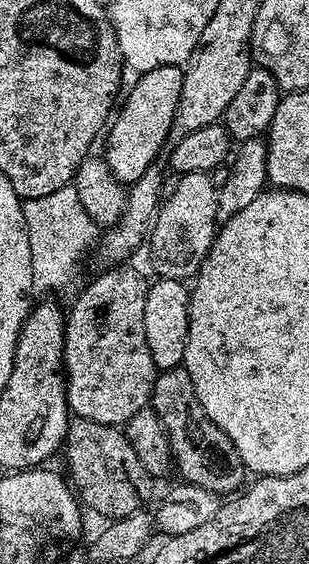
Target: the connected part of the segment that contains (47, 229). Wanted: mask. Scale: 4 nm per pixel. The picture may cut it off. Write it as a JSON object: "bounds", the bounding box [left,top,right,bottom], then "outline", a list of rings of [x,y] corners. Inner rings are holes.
{"bounds":[23,185,98,297],"outline":[[[69,185],[50,193],[46,197],[23,200],[24,220],[30,237],[30,273],[32,290],[44,297],[47,291],[64,287],[76,275],[84,254],[91,252],[98,243],[96,222],[86,213],[82,197],[78,197],[75,186]]]}

